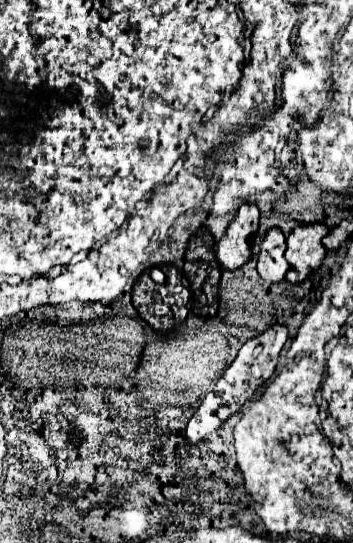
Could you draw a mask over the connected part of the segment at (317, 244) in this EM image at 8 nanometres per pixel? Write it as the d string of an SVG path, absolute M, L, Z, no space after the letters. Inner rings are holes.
M324 223L300 225L290 231L286 237L286 261L290 263L290 271L286 273L288 283L300 283L320 267L326 255L322 245L324 235L328 235L328 227Z

